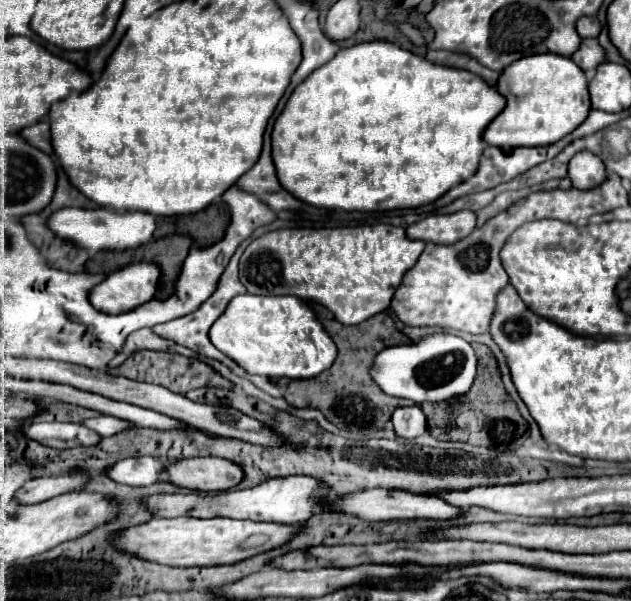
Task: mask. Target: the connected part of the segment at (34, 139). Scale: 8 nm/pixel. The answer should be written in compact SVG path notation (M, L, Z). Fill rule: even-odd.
M46 119L38 121L36 125L30 125L28 129L22 129L20 137L24 137L30 145L36 145L36 149L40 149L40 151L54 157L52 145L50 145L50 125L48 125Z

